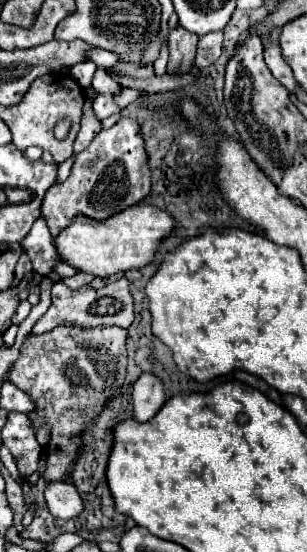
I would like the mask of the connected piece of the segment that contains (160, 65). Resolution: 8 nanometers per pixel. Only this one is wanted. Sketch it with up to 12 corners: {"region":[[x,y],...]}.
{"region":[[167,41],[164,42],[159,59],[154,62],[154,73],[166,73],[169,58]]}

